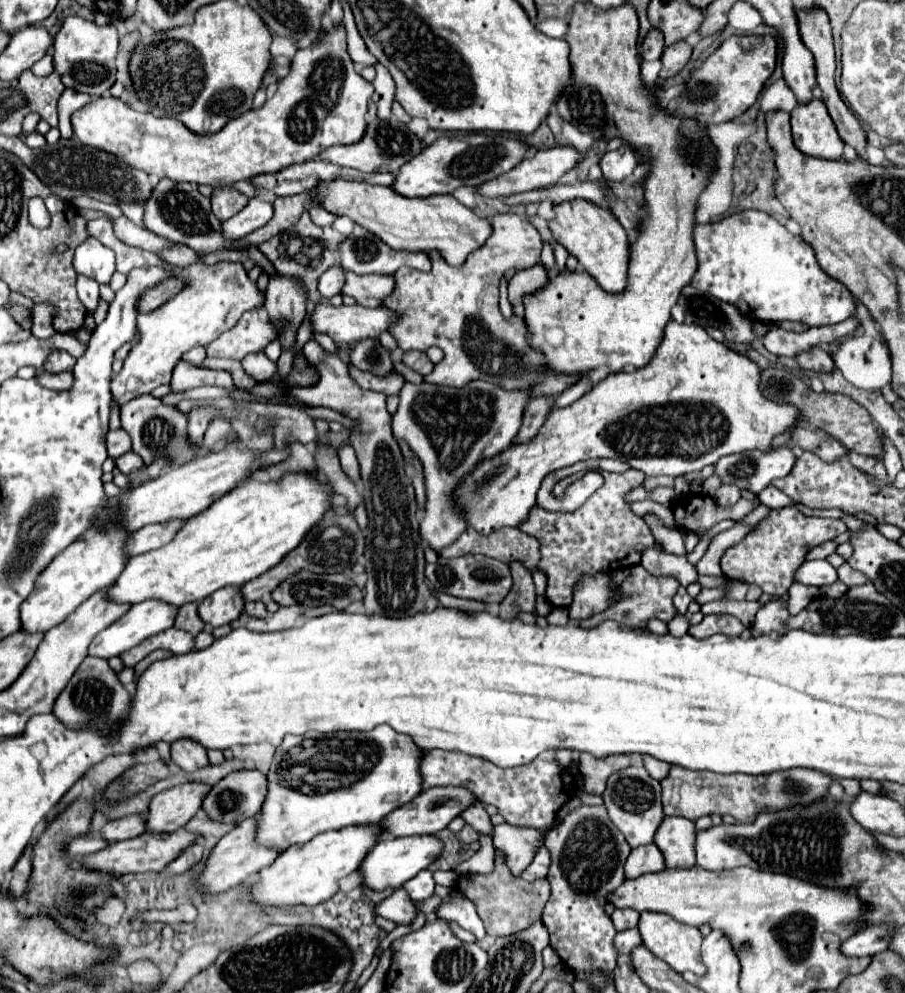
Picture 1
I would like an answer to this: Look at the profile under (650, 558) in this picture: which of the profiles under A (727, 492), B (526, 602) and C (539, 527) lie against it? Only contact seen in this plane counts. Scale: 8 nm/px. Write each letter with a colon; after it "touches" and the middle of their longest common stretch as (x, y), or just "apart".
A: apart
B: apart
C: touches (644, 550)

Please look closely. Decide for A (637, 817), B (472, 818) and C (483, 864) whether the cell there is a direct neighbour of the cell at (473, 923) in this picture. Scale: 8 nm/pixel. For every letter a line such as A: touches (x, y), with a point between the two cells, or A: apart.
A: apart
B: apart
C: apart

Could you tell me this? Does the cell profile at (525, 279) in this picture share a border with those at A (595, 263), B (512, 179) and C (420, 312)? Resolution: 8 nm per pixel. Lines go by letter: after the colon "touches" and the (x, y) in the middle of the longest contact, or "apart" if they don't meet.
A: apart
B: apart
C: touches (528, 267)

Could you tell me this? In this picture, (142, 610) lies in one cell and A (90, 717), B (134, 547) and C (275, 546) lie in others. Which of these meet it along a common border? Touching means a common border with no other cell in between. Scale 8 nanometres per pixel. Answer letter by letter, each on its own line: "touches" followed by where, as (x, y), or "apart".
A: touches (98, 656)
B: apart
C: touches (157, 601)

